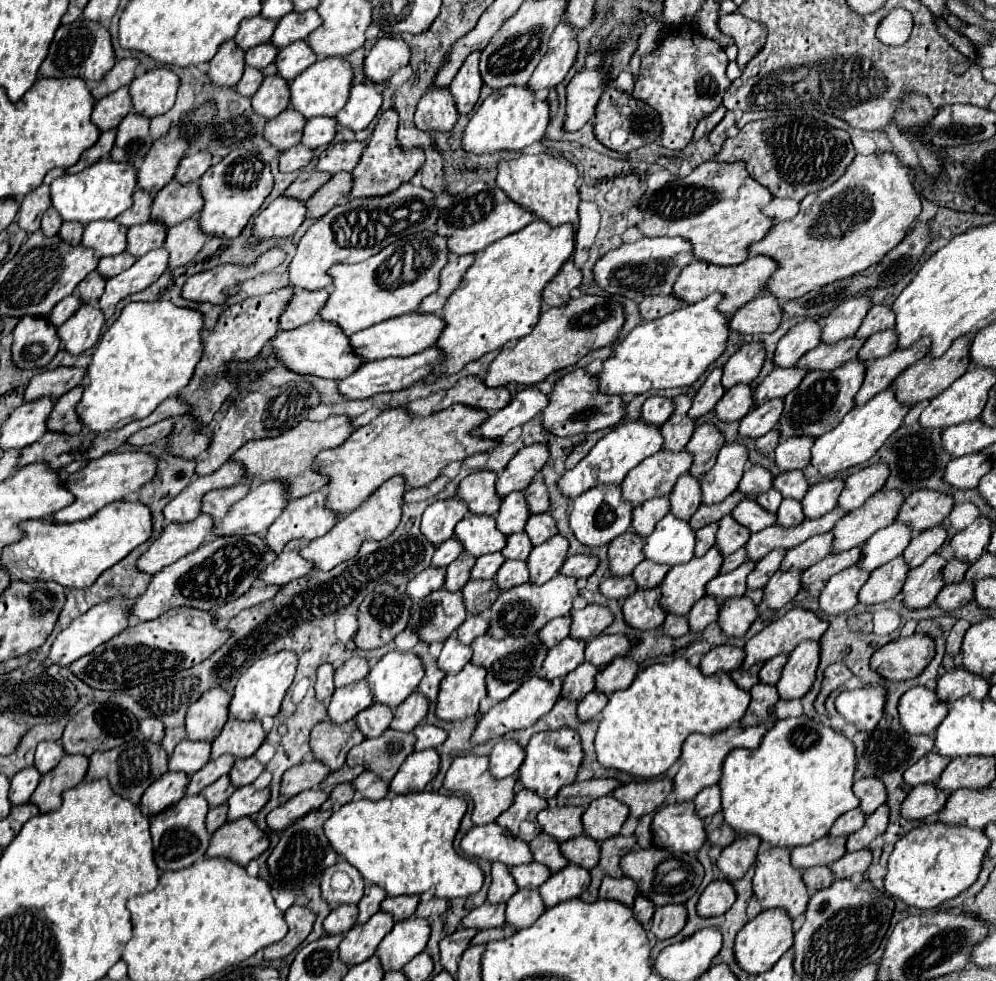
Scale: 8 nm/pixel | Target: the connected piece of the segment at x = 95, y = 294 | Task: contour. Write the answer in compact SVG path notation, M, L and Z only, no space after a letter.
M93 271L85 277L83 283L79 283L79 287L75 291L77 291L77 297L81 299L81 303L89 305L93 299L101 297L103 287L105 287L105 279L97 271Z

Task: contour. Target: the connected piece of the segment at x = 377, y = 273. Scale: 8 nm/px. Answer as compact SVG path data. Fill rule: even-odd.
M423 231L413 233L411 237L401 237L363 263L333 265L329 269L333 277L333 289L327 305L321 309L321 319L335 321L347 335L353 335L381 321L413 313L427 295L439 289L439 273L447 265L449 255L451 251L447 247L447 237ZM429 251L433 253L431 263Z

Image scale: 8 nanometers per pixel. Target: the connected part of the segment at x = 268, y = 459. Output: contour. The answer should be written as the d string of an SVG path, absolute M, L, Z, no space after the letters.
M331 415L325 421L301 421L297 427L273 439L255 439L243 445L233 457L235 461L247 463L251 481L267 481L267 479L283 479L291 485L291 499L299 499L313 491L323 491L327 487L327 475L317 473L313 469L313 461L319 451L333 449L345 443L345 439L355 431L351 417L347 415Z

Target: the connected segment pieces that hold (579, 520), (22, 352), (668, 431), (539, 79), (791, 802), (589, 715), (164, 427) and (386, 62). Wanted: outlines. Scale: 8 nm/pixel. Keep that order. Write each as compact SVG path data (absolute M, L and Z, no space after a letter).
M601 485L595 489L589 489L587 493L579 495L573 501L573 511L569 517L569 525L577 537L577 541L585 547L601 547L609 545L615 537L625 533L631 525L631 505L621 499L617 485Z
M23 317L13 331L13 363L19 369L37 369L51 363L59 351L57 329L43 317Z
M679 395L673 399L675 403L675 411L671 413L671 417L661 425L661 435L663 435L663 449L665 451L671 451L671 453L677 453L681 451L693 429L695 429L695 423L693 419L687 417L687 409L691 407L691 399L685 397L685 395Z
M561 21L555 29L555 35L551 35L551 45L547 55L541 59L537 69L533 71L529 79L529 87L533 91L539 91L543 87L555 87L559 85L569 69L573 67L577 59L579 43L577 43L577 29L569 21Z
M801 717L777 719L763 735L757 749L733 749L723 761L723 775L719 781L723 795L723 821L741 837L757 835L771 847L797 847L809 845L825 837L835 823L835 819L859 805L853 795L853 771L855 771L855 751L847 737L835 733L831 727Z
M591 691L583 701L579 701L577 705L577 717L581 723L585 721L591 721L591 719L597 719L601 709L607 705L607 695L603 693L597 693L597 691Z
M167 417L167 419L151 425L151 427L145 427L145 429L141 429L141 431L133 433L127 441L129 441L131 445L135 445L135 447L147 445L147 443L155 443L155 441L167 437L167 435L173 431L173 423L175 423L175 421L173 421L171 417Z
M379 39L363 61L363 73L369 83L387 83L401 67L409 63L409 47L401 39Z

